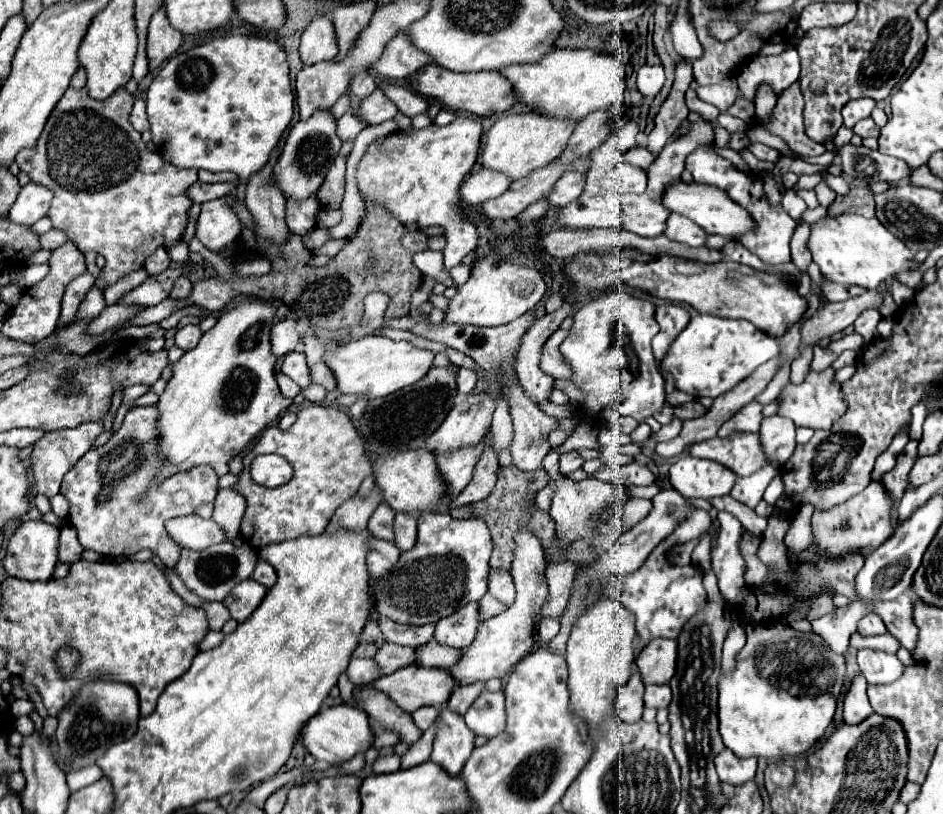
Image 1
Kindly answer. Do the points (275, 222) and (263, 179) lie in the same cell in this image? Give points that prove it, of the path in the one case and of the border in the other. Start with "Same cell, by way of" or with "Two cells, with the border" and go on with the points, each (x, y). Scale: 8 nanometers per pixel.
Same cell, by way of (274, 222), (254, 189)

